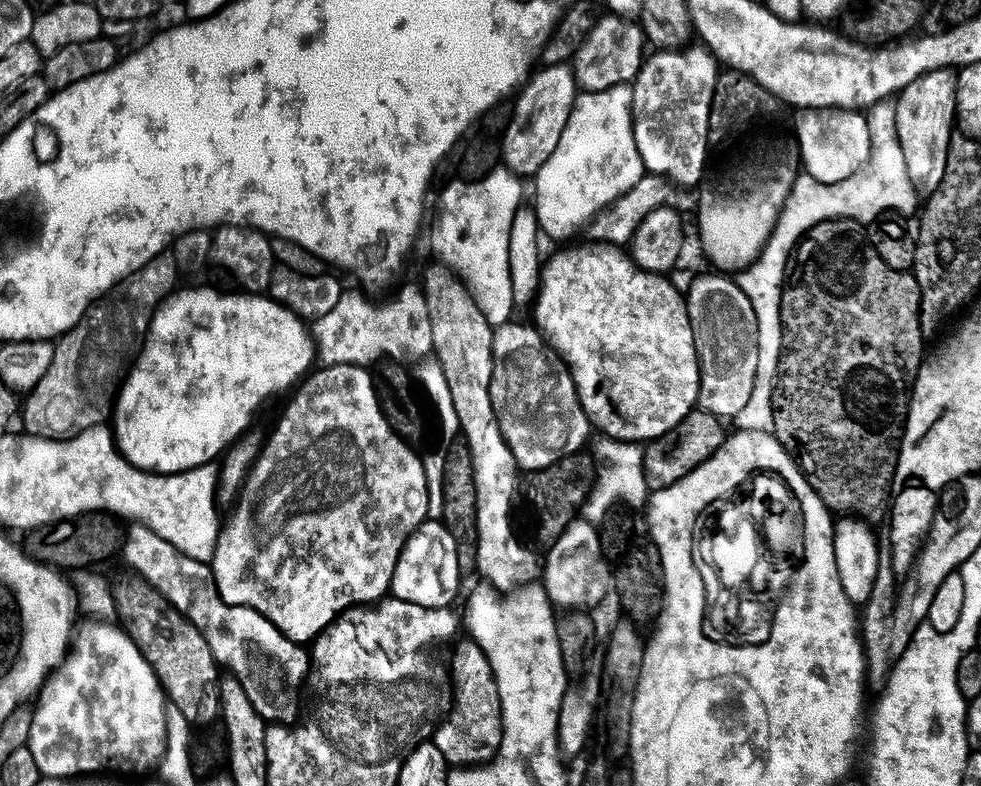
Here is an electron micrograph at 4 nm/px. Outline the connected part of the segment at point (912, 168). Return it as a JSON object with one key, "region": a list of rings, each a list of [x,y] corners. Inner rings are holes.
{"region":[[[942,69],[935,72],[929,72],[920,79],[908,85],[901,91],[900,98],[902,102],[900,108],[902,116],[897,117],[897,124],[900,126],[900,145],[904,152],[903,162],[905,164],[907,177],[912,181],[920,182],[925,179],[931,182],[943,180],[946,166],[948,165],[949,146],[954,139],[954,118],[956,109],[956,88],[959,75],[953,69]]]}

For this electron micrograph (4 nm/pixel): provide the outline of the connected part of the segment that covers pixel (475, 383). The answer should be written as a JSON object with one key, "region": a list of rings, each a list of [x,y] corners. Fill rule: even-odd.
{"region":[[[435,267],[422,281],[425,300],[432,312],[435,359],[440,361],[442,370],[446,370],[446,382],[450,382],[454,406],[460,404],[460,408],[464,408],[464,404],[489,404],[492,401],[492,376],[498,371],[492,353],[494,328],[478,308],[463,280],[450,268]]]}

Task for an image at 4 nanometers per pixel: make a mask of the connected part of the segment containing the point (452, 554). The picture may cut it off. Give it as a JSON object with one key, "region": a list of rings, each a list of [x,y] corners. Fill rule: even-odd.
{"region":[[[425,522],[408,540],[394,570],[391,595],[406,603],[434,609],[451,609],[460,592],[460,549],[443,523]]]}

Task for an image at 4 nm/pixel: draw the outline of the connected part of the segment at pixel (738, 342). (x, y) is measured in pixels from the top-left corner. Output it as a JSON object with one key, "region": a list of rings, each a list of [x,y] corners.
{"region":[[[724,274],[700,276],[686,288],[688,317],[700,359],[700,402],[703,411],[721,418],[744,416],[758,377],[759,327],[749,293]]]}

